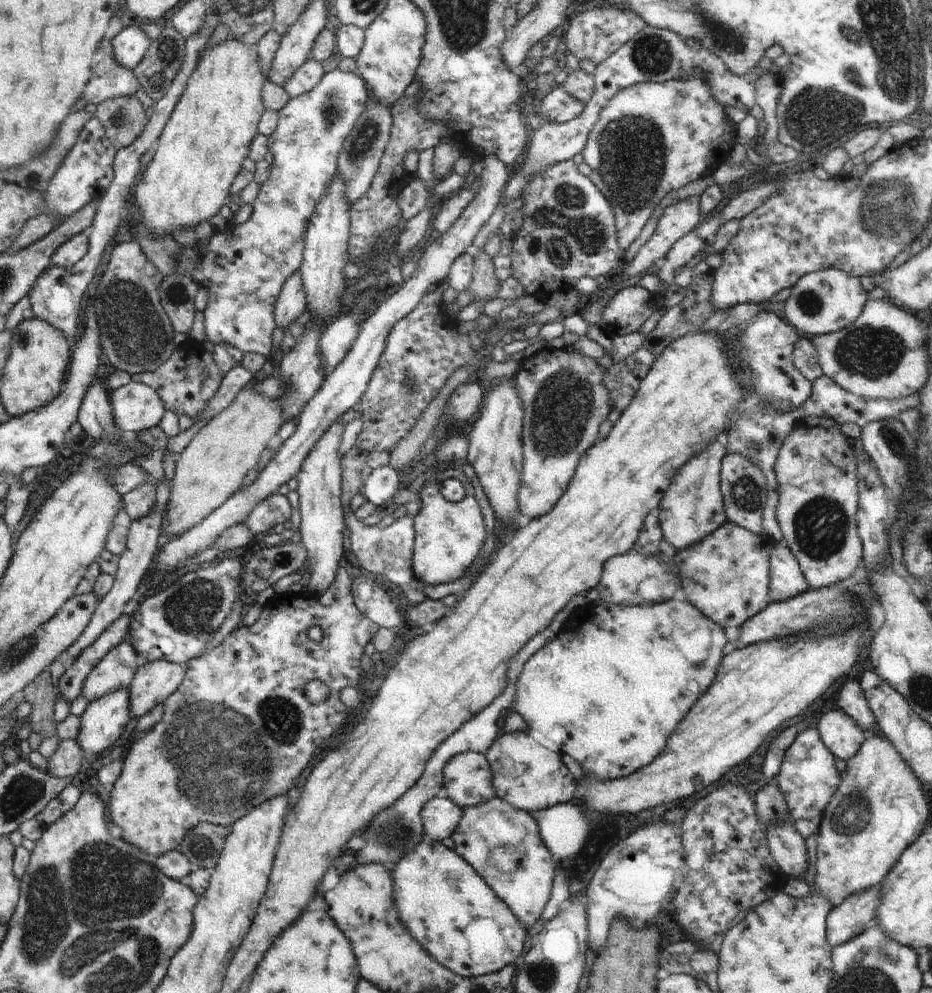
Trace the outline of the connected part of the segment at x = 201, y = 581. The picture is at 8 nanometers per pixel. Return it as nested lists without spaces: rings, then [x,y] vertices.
[[[238,558],[219,559],[216,566],[188,572],[164,591],[146,598],[133,613],[128,644],[147,662],[164,659],[186,664],[200,656],[200,650],[220,630],[236,600],[241,599],[238,578],[243,565]]]

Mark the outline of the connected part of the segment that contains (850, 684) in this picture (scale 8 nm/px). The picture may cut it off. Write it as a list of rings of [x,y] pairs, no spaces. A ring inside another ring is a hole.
[[[847,680],[841,686],[840,700],[838,700],[838,706],[851,718],[854,718],[858,722],[858,726],[864,728],[866,734],[870,731],[878,731],[876,724],[876,718],[872,714],[872,710],[864,698],[864,692],[858,681]]]

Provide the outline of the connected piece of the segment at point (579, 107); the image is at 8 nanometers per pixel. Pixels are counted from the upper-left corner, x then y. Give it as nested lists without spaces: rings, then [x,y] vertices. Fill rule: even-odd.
[[[557,86],[543,96],[537,110],[542,112],[542,116],[546,120],[562,124],[578,118],[582,114],[584,106],[585,104],[582,104],[580,100],[576,100],[576,98],[572,98],[564,88]]]

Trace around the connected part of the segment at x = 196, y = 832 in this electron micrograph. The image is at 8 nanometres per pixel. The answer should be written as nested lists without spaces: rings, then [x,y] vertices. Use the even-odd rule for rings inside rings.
[[[201,822],[186,833],[176,849],[188,858],[190,864],[211,870],[218,864],[228,834],[228,827]]]

